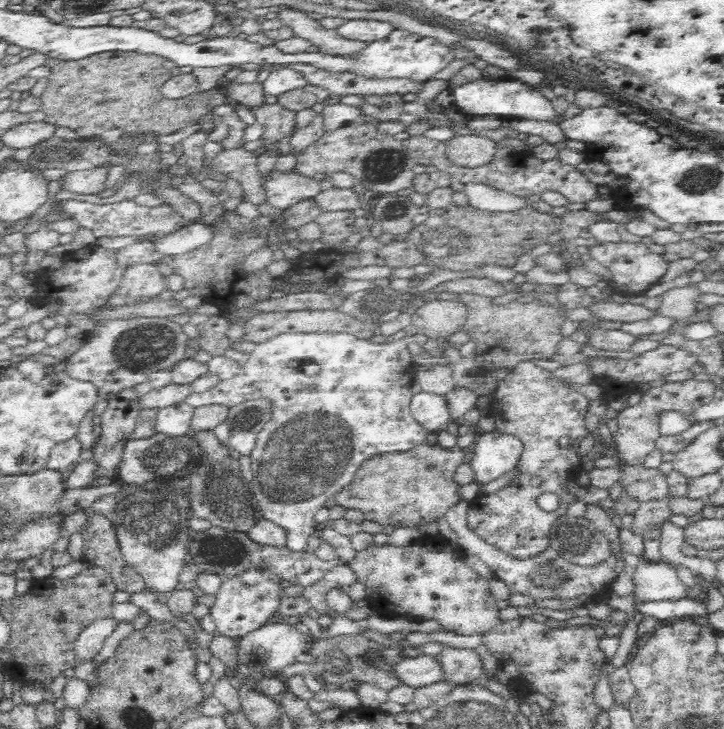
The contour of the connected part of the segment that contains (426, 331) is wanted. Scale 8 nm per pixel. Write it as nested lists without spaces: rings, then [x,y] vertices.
[[[436,300],[426,302],[410,316],[411,324],[418,327],[417,333],[428,338],[448,339],[463,330],[466,321],[466,304],[460,300]]]

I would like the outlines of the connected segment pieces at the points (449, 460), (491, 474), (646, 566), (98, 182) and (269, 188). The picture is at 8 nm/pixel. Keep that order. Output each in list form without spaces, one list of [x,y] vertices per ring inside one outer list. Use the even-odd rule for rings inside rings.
[[[438,432],[428,433],[421,445],[403,453],[382,453],[364,462],[355,477],[346,488],[333,496],[336,507],[358,508],[364,514],[365,522],[378,523],[382,527],[393,526],[397,528],[419,528],[429,522],[438,521],[445,516],[446,511],[462,500],[460,483],[454,476],[458,466],[464,463],[464,457],[469,449],[453,446],[444,448],[438,443]]]
[[[495,428],[483,433],[473,450],[474,460],[470,465],[476,471],[476,482],[486,484],[518,465],[524,452],[524,441],[516,434]]]
[[[644,552],[639,554],[639,562],[632,578],[634,583],[632,610],[634,612],[637,612],[638,608],[646,602],[684,598],[684,592],[687,589],[670,563],[662,558],[646,557]]]
[[[96,166],[90,170],[72,171],[63,177],[63,188],[78,194],[98,194],[108,186],[109,167]]]
[[[292,170],[282,175],[273,171],[263,186],[266,201],[276,208],[290,209],[290,206],[314,198],[321,191],[321,183],[304,178]]]

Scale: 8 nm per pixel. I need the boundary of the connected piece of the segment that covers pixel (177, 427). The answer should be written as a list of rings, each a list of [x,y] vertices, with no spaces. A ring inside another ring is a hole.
[[[186,401],[159,408],[155,418],[156,432],[164,432],[172,436],[188,433],[194,409]]]

